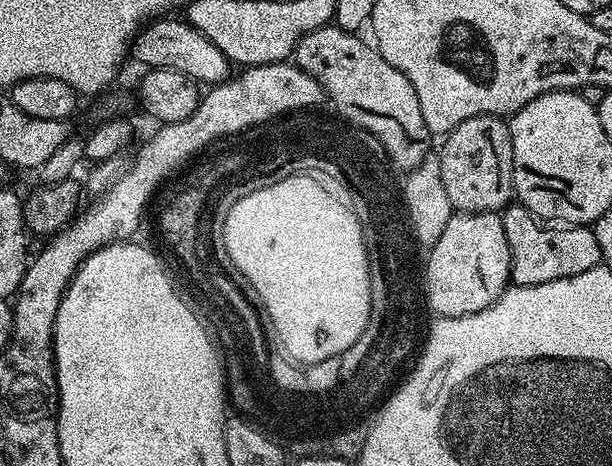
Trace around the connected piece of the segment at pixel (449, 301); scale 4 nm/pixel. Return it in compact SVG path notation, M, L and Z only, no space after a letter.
M456 212L450 222L446 222L446 230L442 230L442 238L431 245L424 265L425 294L427 307L436 311L440 318L446 316L465 316L478 310L486 310L509 287L512 275L512 259L510 246L506 242L504 218L500 212Z

